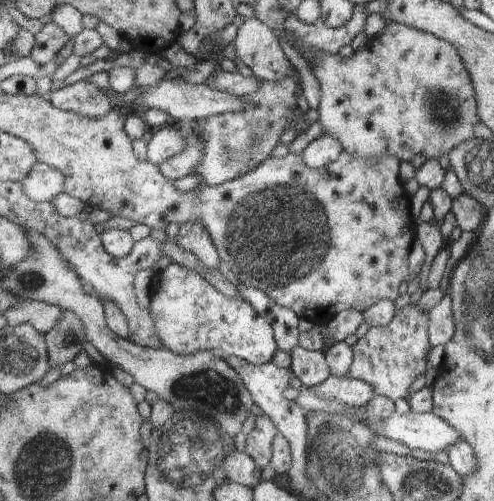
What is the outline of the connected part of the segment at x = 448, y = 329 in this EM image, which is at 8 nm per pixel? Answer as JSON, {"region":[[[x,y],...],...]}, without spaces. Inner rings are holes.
{"region":[[[446,294],[428,313],[428,338],[430,345],[444,346],[451,341],[455,333],[452,297]]]}

